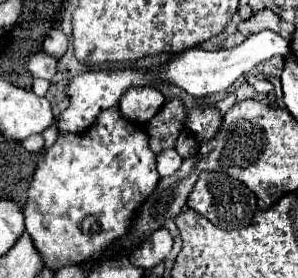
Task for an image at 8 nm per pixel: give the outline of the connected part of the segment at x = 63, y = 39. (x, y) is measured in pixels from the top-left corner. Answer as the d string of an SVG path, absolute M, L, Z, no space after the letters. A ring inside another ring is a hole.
M52 28L44 40L44 50L52 56L64 56L68 48L68 36L62 32L62 28Z

